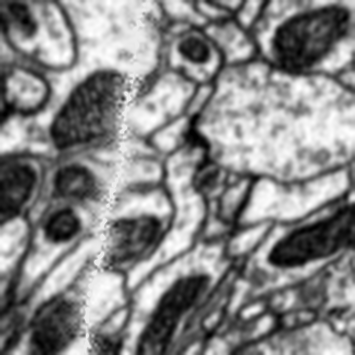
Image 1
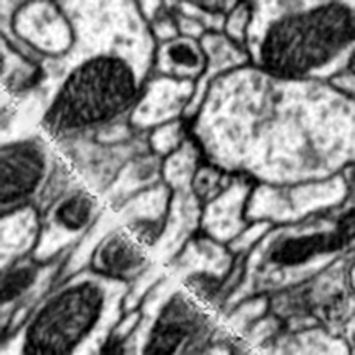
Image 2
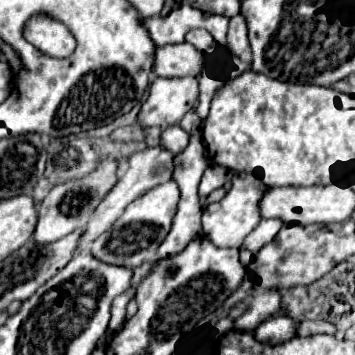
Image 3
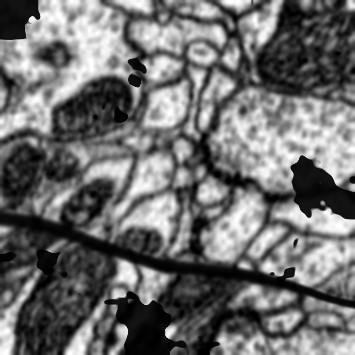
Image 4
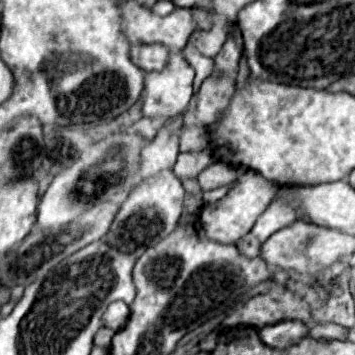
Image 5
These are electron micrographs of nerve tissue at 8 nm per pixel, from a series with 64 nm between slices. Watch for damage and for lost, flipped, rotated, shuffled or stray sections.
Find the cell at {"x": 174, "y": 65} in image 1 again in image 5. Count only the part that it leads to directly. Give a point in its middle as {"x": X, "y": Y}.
{"x": 149, "y": 58}

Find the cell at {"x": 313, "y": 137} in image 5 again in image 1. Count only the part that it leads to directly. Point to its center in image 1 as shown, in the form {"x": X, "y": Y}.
{"x": 261, "y": 121}

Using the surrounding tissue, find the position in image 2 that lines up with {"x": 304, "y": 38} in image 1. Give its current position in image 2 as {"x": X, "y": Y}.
{"x": 297, "y": 43}

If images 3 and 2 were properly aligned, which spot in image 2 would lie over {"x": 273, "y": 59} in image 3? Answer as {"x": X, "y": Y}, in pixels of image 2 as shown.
{"x": 268, "y": 55}

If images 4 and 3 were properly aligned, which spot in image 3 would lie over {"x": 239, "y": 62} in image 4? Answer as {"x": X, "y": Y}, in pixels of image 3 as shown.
{"x": 241, "y": 51}

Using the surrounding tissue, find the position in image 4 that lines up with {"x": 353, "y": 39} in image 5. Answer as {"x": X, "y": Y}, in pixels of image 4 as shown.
{"x": 352, "y": 49}

